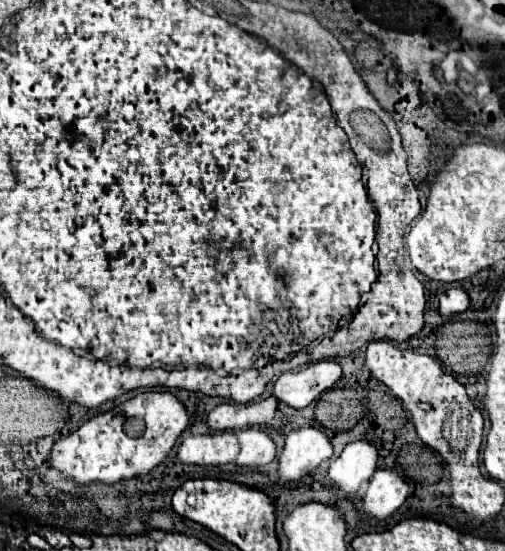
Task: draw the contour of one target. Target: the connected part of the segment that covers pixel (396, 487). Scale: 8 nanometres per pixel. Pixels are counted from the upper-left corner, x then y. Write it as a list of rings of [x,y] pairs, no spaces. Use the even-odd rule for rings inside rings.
[[[377,469],[365,493],[365,513],[375,519],[385,519],[397,511],[409,497],[409,483],[395,469]]]

